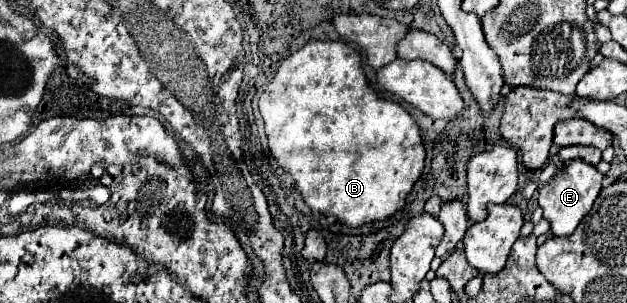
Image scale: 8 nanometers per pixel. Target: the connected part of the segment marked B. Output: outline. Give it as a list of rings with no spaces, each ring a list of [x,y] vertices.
[[[310,40],[306,46],[280,62],[280,68],[258,100],[264,118],[270,152],[292,178],[304,202],[334,216],[338,222],[358,228],[384,220],[400,212],[406,198],[424,170],[424,144],[412,116],[398,104],[382,100],[366,82],[360,66],[360,54],[346,42]]]

